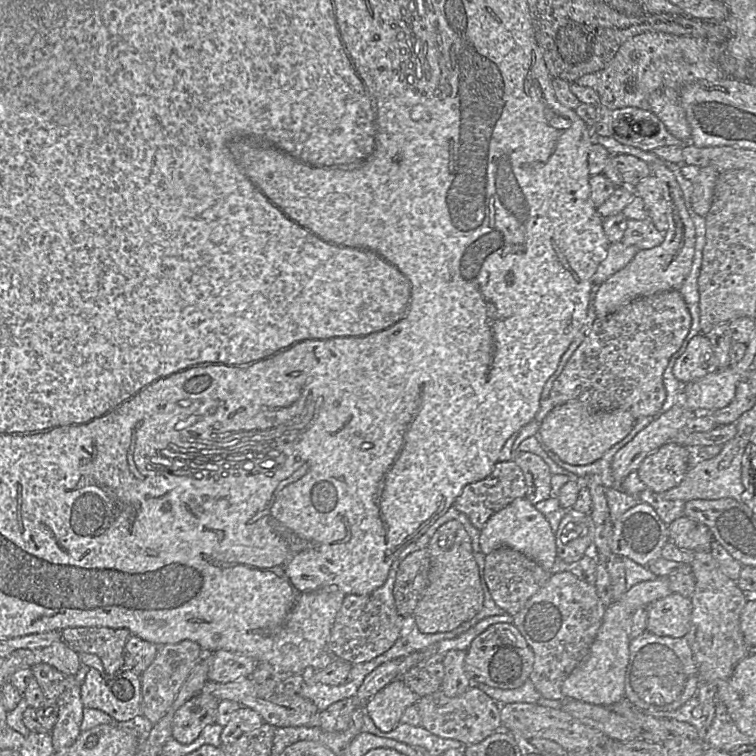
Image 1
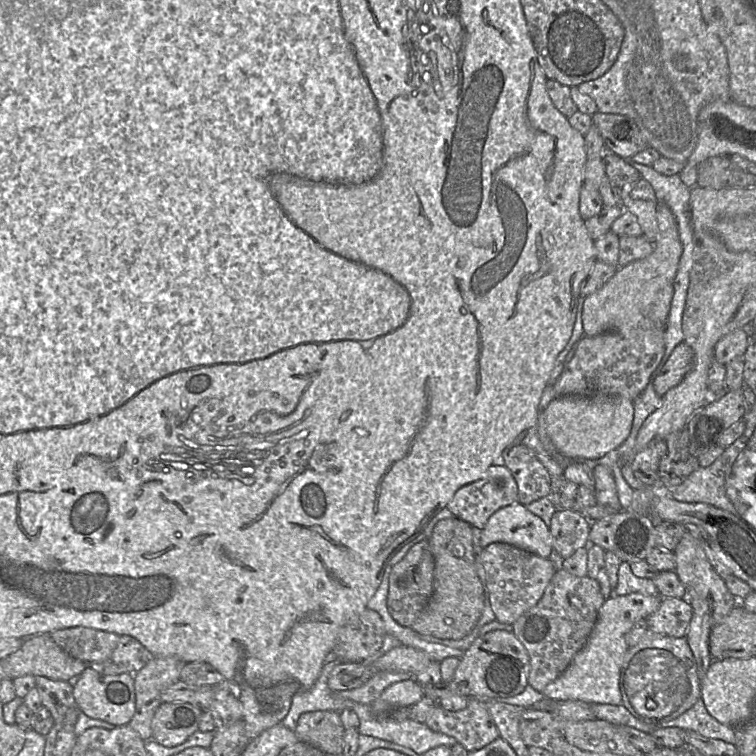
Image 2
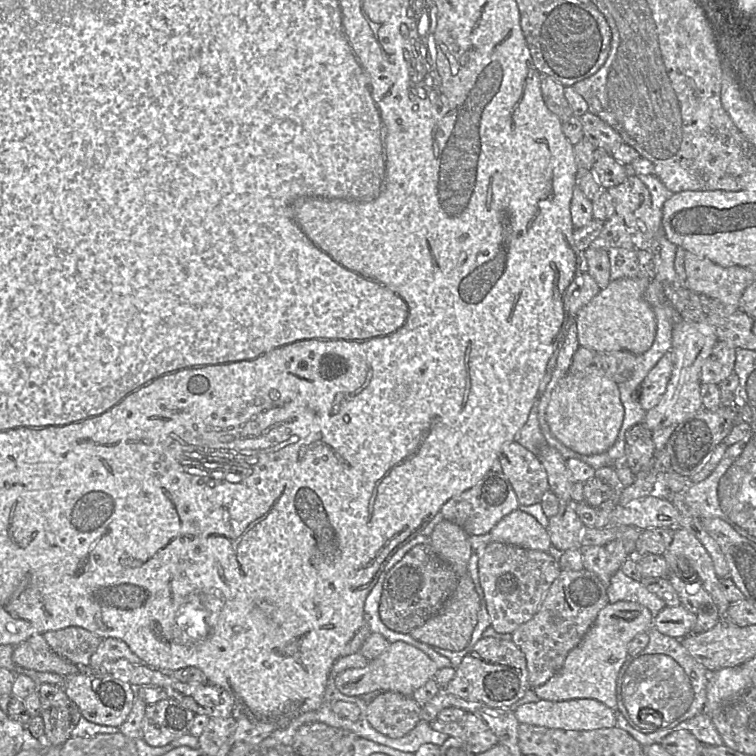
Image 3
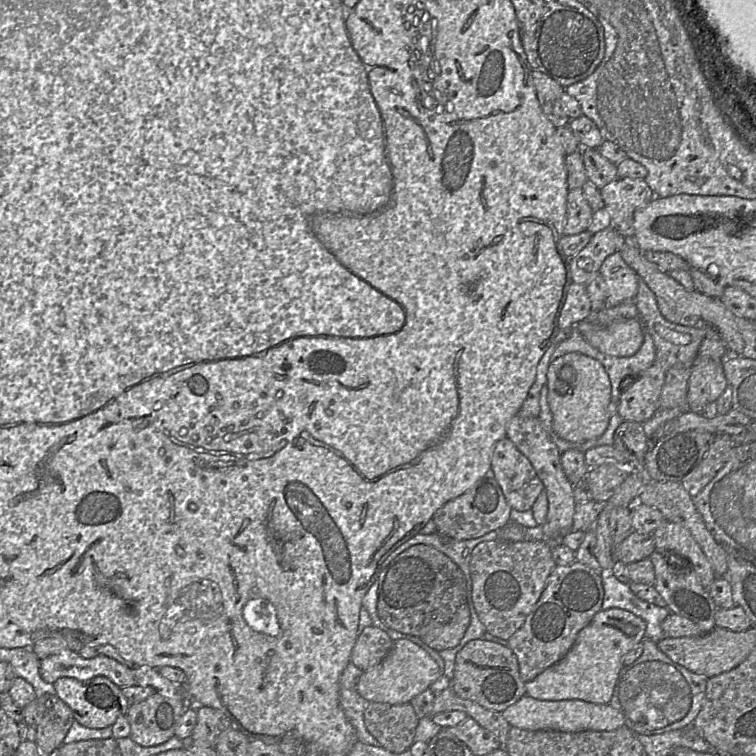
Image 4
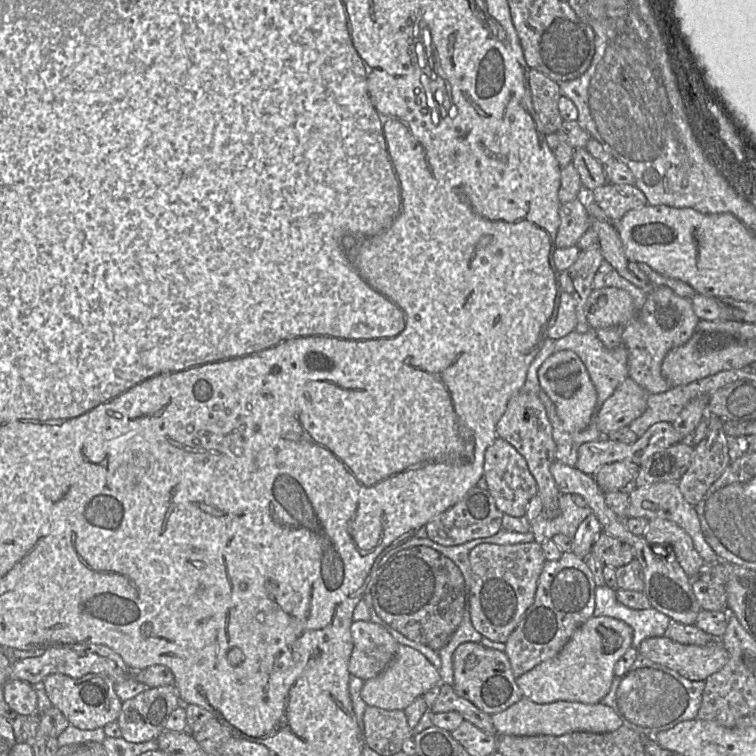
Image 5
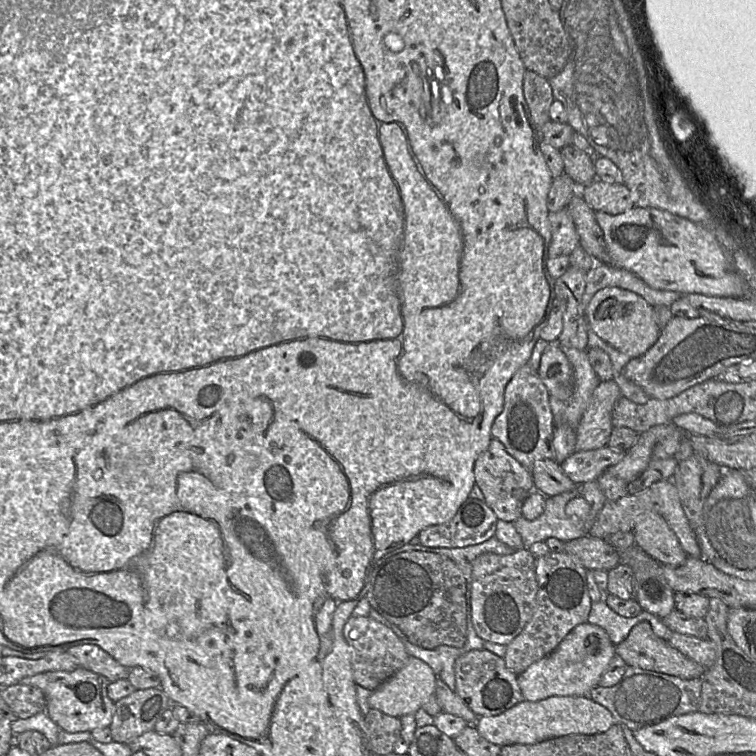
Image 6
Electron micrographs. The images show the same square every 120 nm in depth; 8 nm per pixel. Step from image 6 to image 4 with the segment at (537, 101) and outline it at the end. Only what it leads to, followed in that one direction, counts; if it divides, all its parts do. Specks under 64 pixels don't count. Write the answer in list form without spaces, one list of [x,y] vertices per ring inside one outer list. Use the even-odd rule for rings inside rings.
[[[531,70],[530,76],[539,104],[547,119],[556,128],[568,124],[570,118],[561,102],[564,88],[553,78],[538,70]]]

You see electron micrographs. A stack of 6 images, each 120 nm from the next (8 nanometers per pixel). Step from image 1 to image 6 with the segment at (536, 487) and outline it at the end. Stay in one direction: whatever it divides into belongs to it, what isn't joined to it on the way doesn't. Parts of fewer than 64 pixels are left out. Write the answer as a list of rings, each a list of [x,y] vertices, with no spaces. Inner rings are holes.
[[[492,438],[487,449],[480,454],[474,464],[475,484],[481,489],[484,501],[494,511],[498,519],[514,522],[522,517],[522,506],[528,496],[536,491],[531,473],[515,458],[507,453],[503,444]]]

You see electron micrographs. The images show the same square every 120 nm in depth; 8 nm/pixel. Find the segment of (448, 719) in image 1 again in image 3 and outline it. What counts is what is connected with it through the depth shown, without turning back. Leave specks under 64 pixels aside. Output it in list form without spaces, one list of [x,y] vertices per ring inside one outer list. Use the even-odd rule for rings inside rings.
[[[472,713],[453,722],[441,722],[437,719],[430,726],[449,737],[454,737],[463,743],[474,754],[481,754],[498,744],[498,738],[479,716]]]

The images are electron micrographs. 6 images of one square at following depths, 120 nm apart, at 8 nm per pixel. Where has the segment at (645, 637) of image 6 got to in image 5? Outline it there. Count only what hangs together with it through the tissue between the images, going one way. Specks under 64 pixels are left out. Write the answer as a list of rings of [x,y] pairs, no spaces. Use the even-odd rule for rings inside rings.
[[[665,636],[650,637],[640,643],[637,651],[692,681],[705,681],[728,661],[728,653],[718,638],[698,646],[681,644]]]

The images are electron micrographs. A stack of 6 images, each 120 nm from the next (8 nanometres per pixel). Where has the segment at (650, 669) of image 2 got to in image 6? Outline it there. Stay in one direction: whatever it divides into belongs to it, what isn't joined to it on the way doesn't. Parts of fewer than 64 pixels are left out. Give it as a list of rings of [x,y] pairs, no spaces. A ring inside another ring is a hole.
[[[628,666],[621,680],[611,687],[596,686],[589,697],[608,709],[615,724],[636,731],[661,723],[669,718],[697,712],[702,693],[702,678],[680,677]]]

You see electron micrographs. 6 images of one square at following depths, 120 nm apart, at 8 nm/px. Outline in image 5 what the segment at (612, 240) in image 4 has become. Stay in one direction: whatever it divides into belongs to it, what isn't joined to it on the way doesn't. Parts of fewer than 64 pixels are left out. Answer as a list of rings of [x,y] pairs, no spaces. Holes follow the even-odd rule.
[[[597,242],[587,249],[580,250],[575,262],[569,268],[559,272],[560,289],[575,300],[577,324],[574,330],[579,333],[585,333],[590,329],[585,305],[592,291],[593,278],[603,260],[603,254]]]

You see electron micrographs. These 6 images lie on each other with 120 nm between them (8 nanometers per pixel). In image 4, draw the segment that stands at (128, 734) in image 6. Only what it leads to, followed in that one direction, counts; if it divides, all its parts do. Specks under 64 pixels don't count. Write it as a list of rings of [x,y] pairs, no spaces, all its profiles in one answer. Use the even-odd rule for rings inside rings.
[[[159,692],[150,695],[144,701],[130,704],[125,715],[130,724],[129,738],[137,744],[146,747],[157,746],[168,741],[174,736],[187,707],[188,703],[167,698]]]

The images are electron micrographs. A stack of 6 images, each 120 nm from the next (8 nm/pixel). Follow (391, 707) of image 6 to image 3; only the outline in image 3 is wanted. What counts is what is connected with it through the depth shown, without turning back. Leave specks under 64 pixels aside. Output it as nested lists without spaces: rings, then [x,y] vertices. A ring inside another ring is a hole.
[[[403,641],[390,643],[378,657],[370,660],[363,668],[349,668],[335,677],[337,689],[348,696],[359,696],[366,693],[397,692],[411,696],[415,690],[434,678],[438,667],[423,651]]]

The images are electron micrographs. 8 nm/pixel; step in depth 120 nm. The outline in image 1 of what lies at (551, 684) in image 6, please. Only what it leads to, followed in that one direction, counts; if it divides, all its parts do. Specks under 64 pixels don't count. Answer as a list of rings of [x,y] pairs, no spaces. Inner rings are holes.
[[[657,577],[655,580],[634,585],[619,600],[606,607],[602,624],[588,653],[561,686],[564,697],[601,706],[611,706],[625,698],[625,675],[630,644],[629,623],[632,614],[638,608],[648,607],[671,593],[668,578]]]

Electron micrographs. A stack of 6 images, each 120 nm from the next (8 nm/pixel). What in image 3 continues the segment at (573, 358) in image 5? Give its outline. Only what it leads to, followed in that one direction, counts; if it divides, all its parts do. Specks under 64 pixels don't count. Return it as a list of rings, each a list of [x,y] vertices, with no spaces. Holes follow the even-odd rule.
[[[595,365],[578,372],[568,371],[551,394],[546,408],[546,421],[552,435],[569,449],[584,455],[600,454],[610,449],[617,440],[624,419],[618,384]]]

